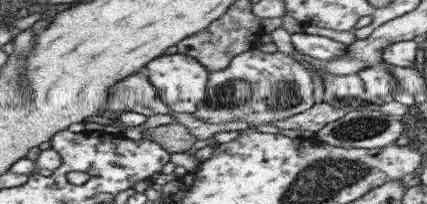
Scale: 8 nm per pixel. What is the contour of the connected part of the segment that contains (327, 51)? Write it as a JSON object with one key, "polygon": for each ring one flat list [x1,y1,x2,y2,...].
{"polygon":[[301,31,300,33,294,33,290,38,295,50,320,61,342,59,344,55,347,55,348,45,326,36,306,34]]}

